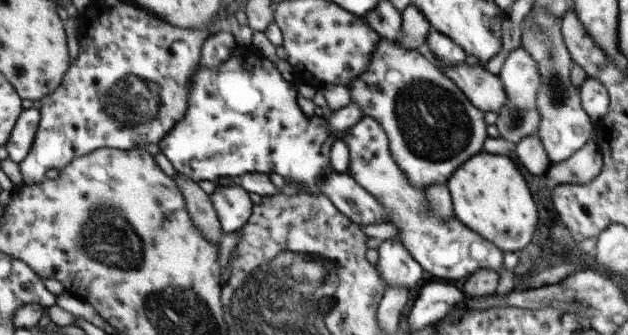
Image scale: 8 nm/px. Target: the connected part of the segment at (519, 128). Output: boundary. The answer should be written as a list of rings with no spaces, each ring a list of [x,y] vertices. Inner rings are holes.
[[[519,47],[509,53],[497,77],[501,80],[502,89],[505,89],[508,103],[499,110],[496,126],[500,138],[517,145],[521,139],[537,134],[539,121],[541,121],[541,114],[537,108],[537,93],[541,87],[541,78],[539,78],[536,61],[522,47]]]

